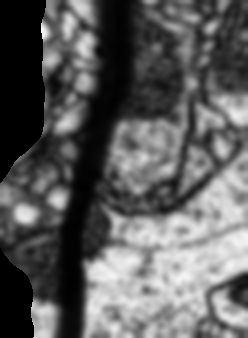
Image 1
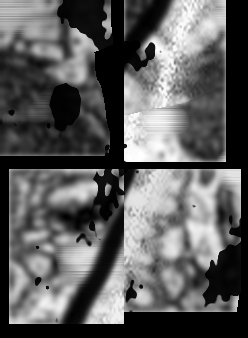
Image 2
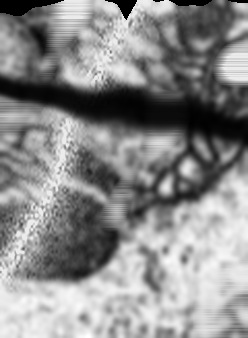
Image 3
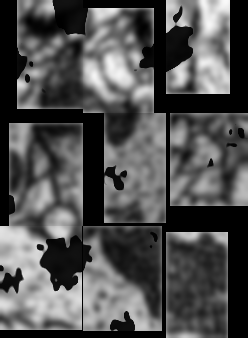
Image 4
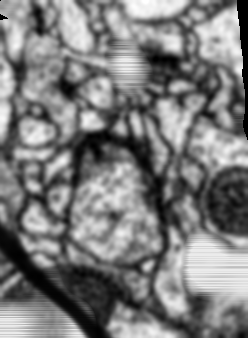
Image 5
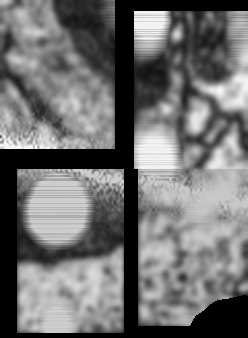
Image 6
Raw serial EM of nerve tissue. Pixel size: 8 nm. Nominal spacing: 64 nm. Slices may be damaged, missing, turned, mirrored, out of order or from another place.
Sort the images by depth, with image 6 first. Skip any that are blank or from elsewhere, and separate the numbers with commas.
6, 1, 3, 4, 2, 5

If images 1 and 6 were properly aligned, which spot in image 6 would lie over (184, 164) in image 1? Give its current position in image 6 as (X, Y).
(182, 151)

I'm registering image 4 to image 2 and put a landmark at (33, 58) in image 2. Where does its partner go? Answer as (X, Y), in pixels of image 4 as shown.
(170, 244)

